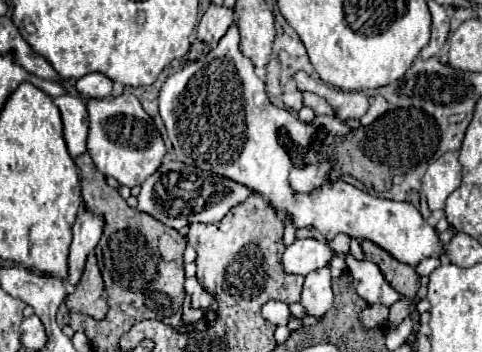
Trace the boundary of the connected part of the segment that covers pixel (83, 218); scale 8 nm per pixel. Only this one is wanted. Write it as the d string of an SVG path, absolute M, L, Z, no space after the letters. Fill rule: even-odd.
M82 208L78 212L78 218L72 226L72 244L70 244L68 276L66 276L68 284L80 282L86 256L98 244L98 240L102 236L102 228L104 228L104 220L100 216L94 216L86 208Z

